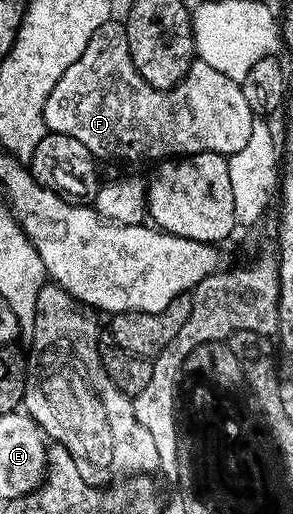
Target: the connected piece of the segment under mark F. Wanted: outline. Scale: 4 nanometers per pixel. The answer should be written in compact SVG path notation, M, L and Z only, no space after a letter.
M117 19L105 21L103 27L91 35L91 43L87 43L83 55L71 63L67 71L63 71L63 79L55 83L45 104L45 128L48 132L71 135L79 139L79 143L83 143L83 147L87 147L94 157L114 157L117 161L137 161L142 157L145 161L160 162L162 159L180 159L201 152L230 155L246 146L251 138L254 120L255 115L251 107L247 107L247 99L243 99L240 84L215 71L215 67L207 67L207 63L200 59L194 60L188 75L175 88L151 87L151 83L139 75L131 59L127 31Z

